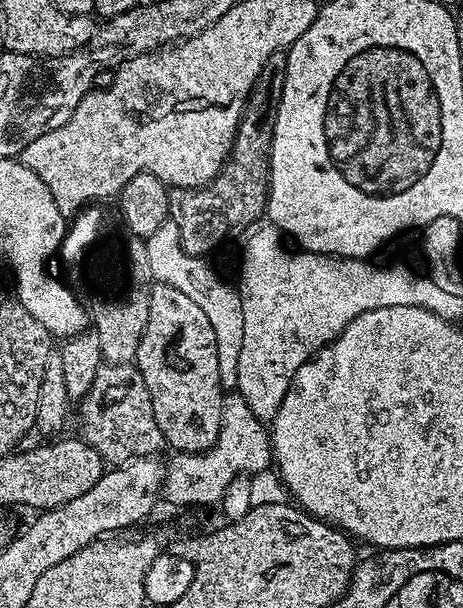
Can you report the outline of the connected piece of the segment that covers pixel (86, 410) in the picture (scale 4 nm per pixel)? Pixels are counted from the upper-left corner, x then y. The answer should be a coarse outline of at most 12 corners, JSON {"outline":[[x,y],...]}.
{"outline":[[103,363],[80,400],[107,465],[161,453],[144,374]]}

